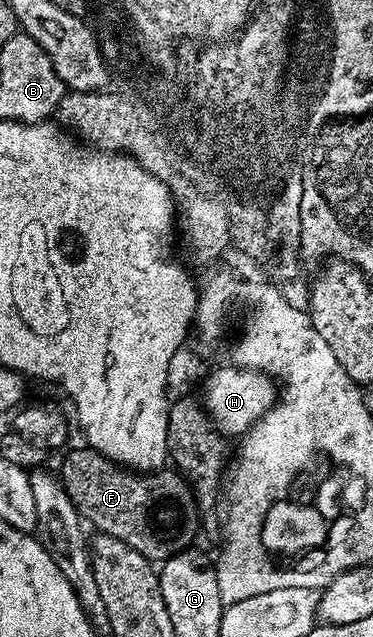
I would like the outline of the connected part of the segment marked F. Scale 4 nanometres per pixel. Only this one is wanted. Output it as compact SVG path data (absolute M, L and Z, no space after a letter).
M80 445L69 455L69 480L64 480L71 504L82 520L98 532L118 538L143 557L152 561L164 561L181 551L194 546L193 538L199 535L199 504L195 492L185 476L173 469L158 469L152 473L141 473L113 463L88 445Z

